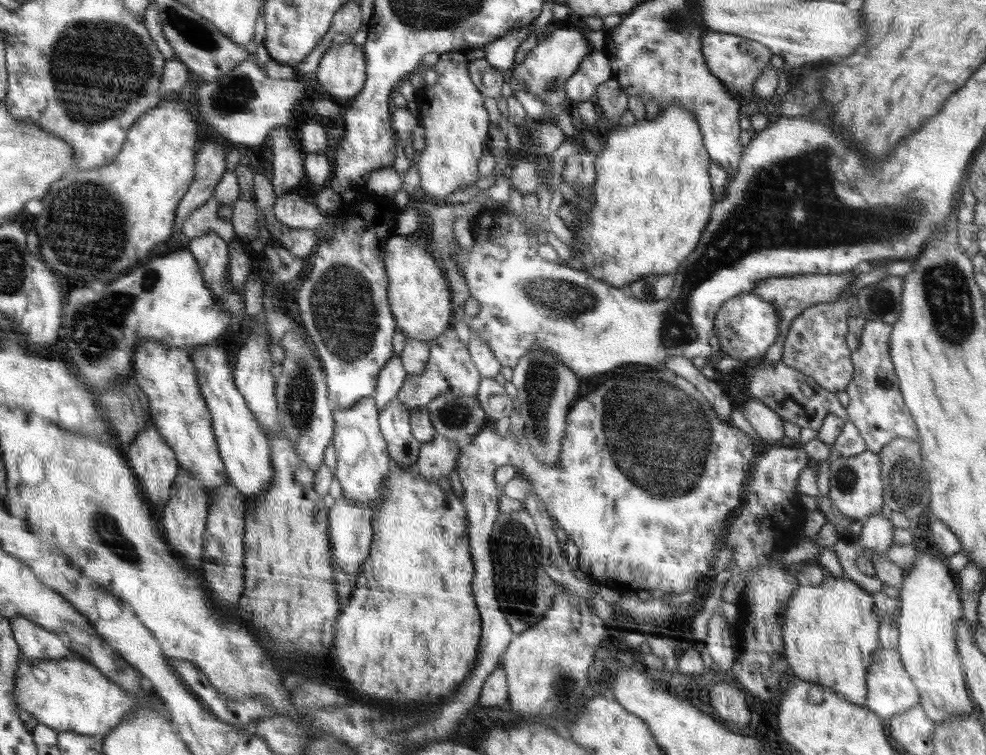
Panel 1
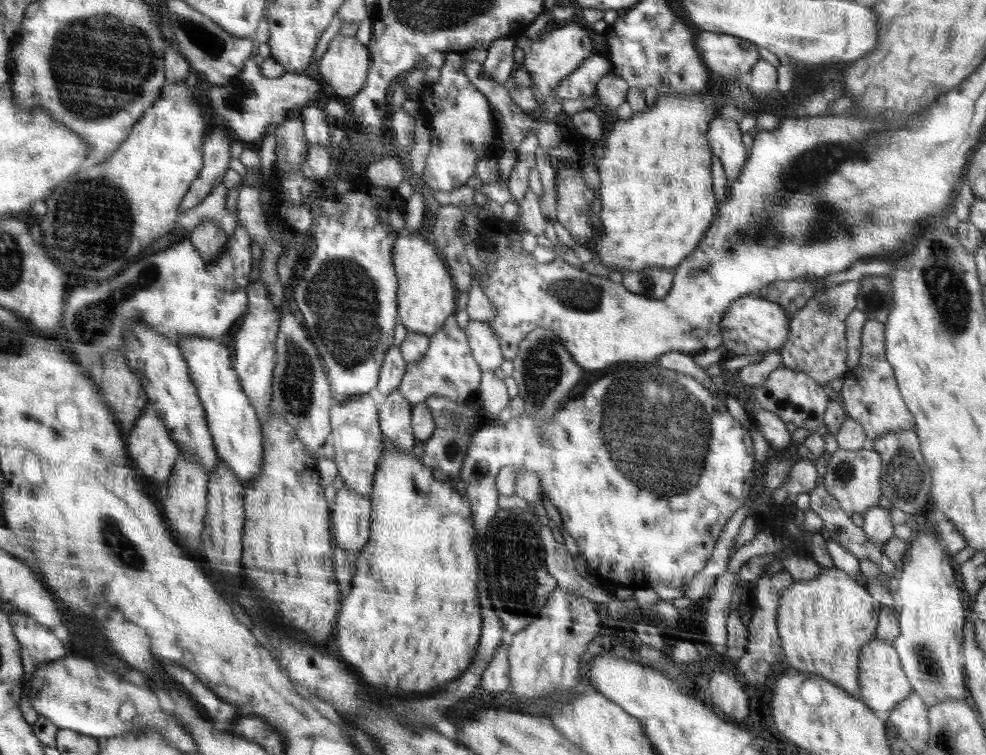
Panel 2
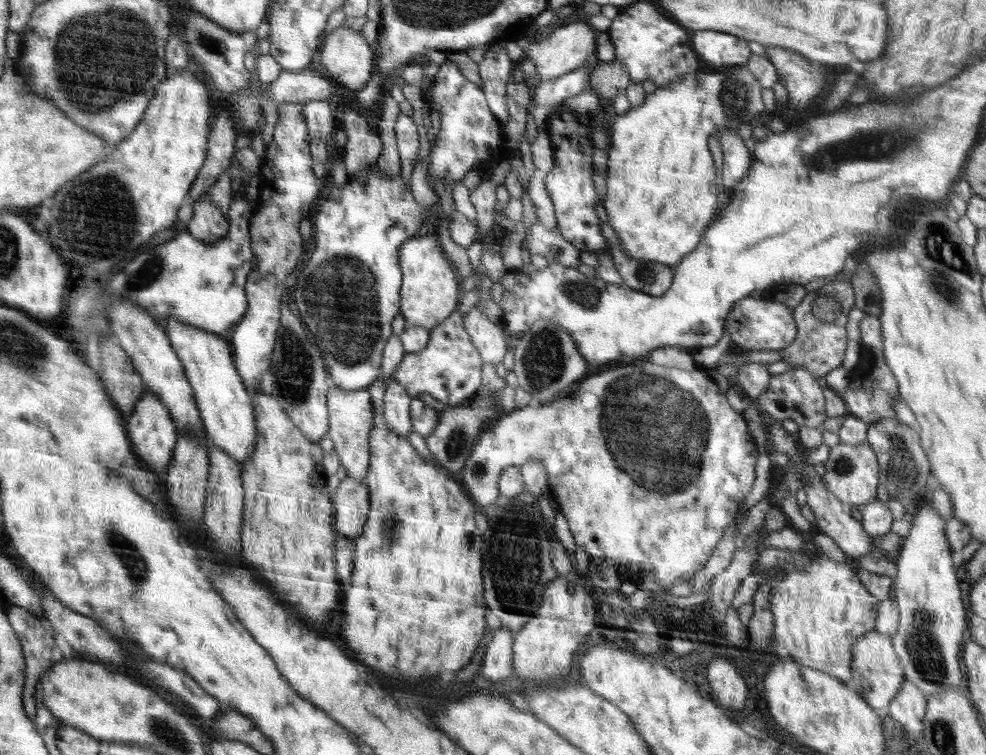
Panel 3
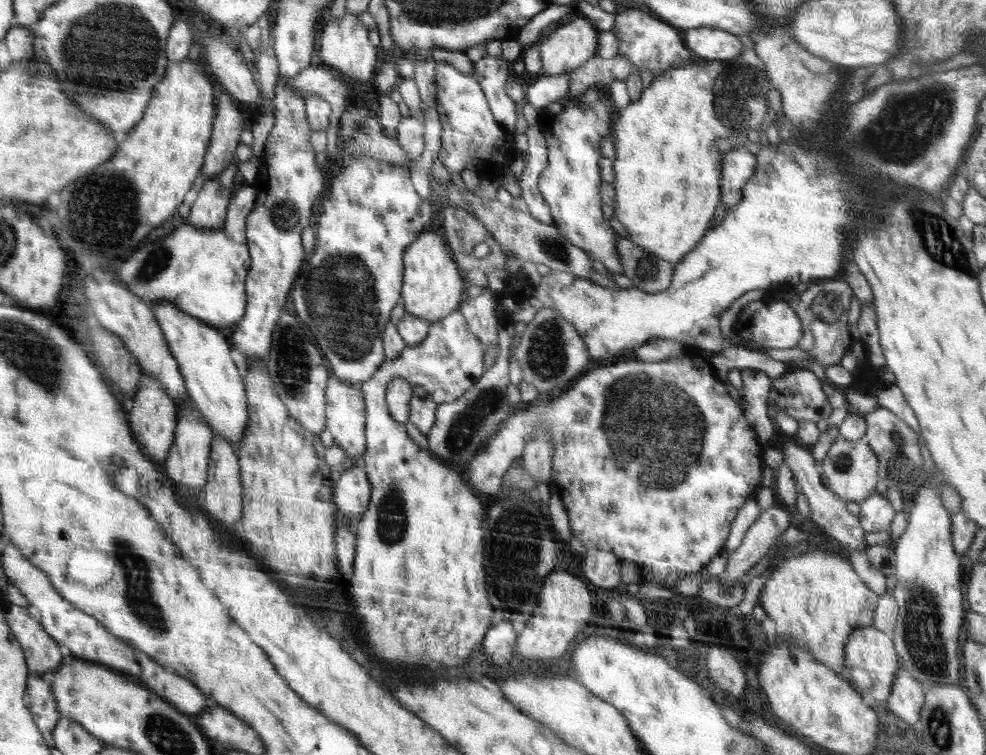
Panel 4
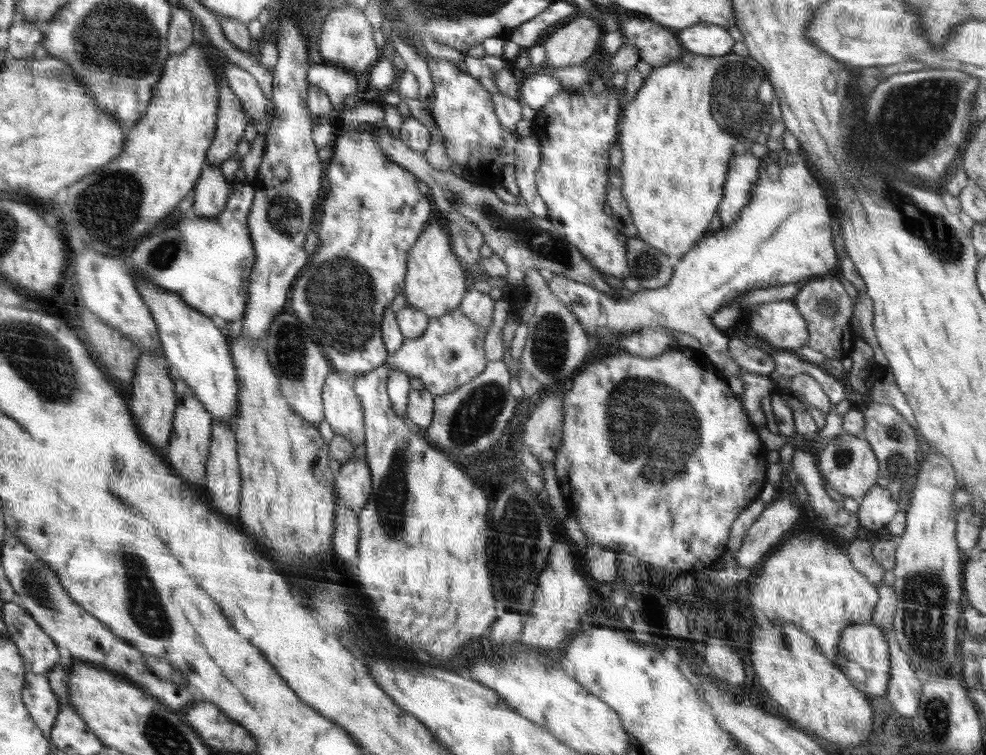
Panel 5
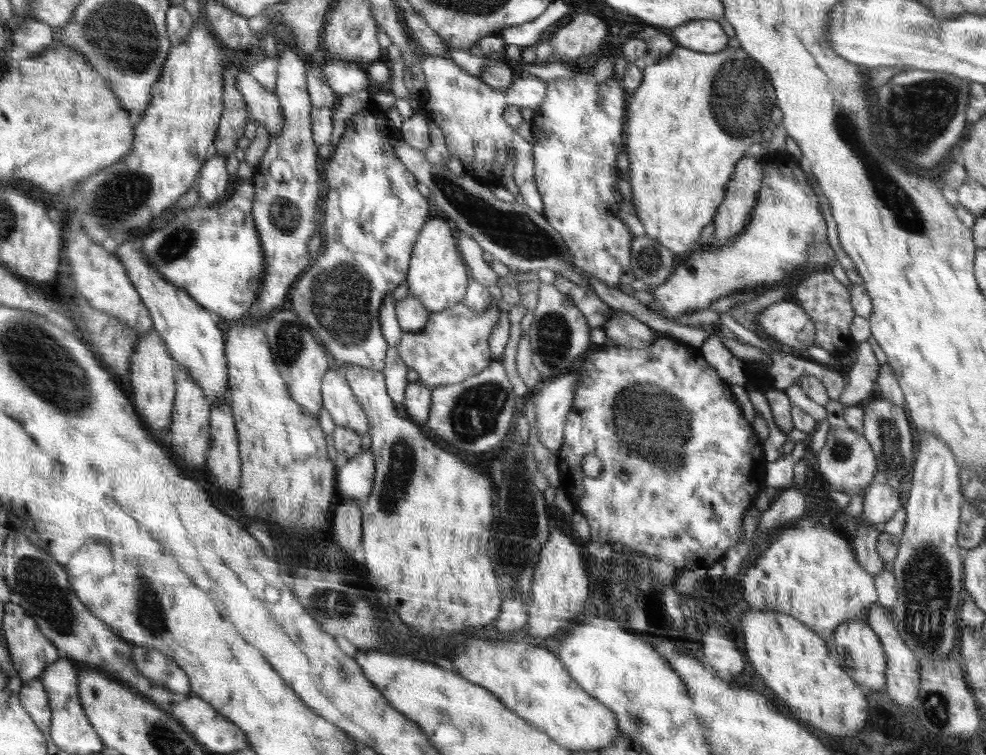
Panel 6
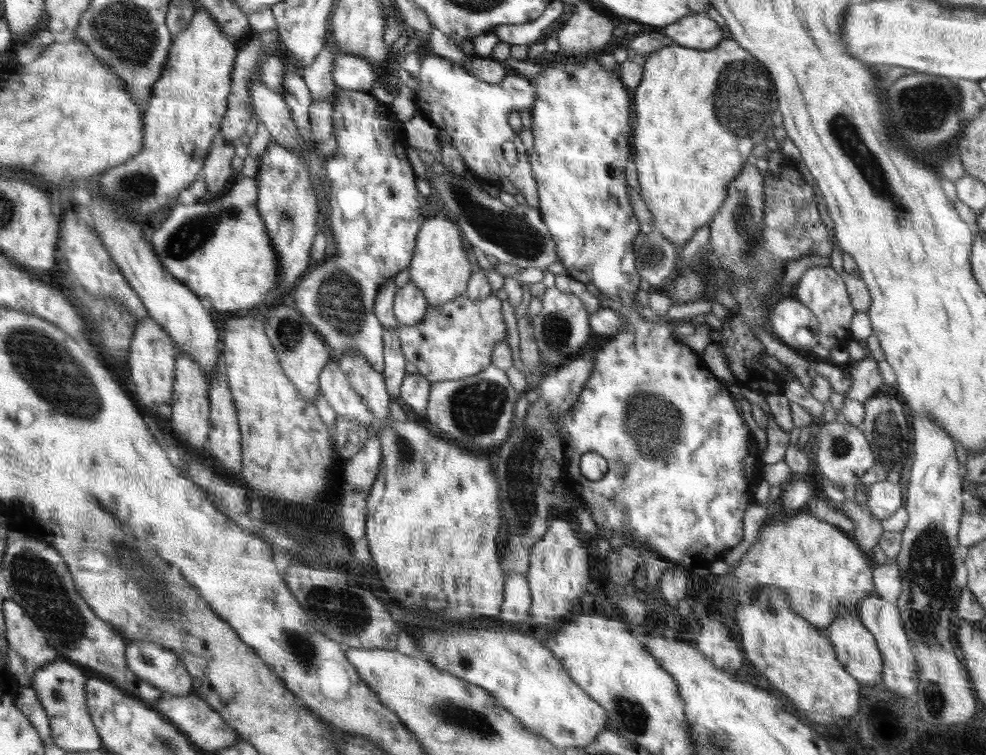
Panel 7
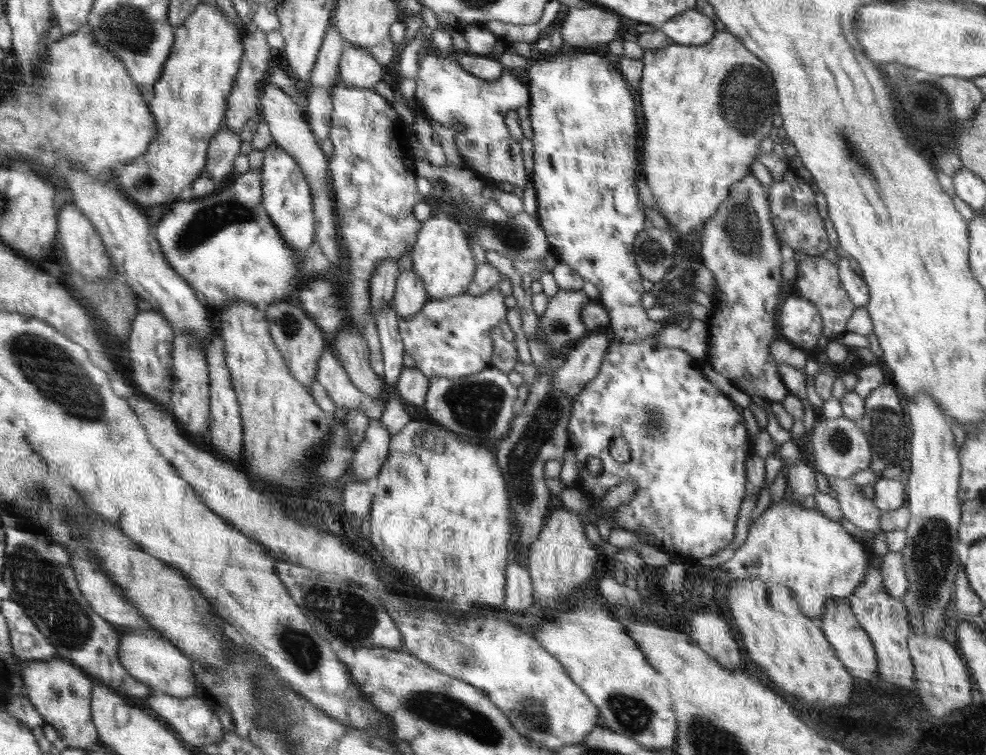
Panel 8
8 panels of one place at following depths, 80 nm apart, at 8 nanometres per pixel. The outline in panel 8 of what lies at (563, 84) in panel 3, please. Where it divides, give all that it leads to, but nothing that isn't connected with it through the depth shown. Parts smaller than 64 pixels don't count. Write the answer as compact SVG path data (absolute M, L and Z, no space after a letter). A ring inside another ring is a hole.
M427 55L417 70L415 98L431 120L446 127L456 126L455 143L465 165L478 175L492 178L497 184L508 182L526 190L533 186L526 174L521 143L516 142L505 123L505 114L519 106L528 106L530 95L527 83L520 83L507 72L493 81L482 80L466 72L452 56Z

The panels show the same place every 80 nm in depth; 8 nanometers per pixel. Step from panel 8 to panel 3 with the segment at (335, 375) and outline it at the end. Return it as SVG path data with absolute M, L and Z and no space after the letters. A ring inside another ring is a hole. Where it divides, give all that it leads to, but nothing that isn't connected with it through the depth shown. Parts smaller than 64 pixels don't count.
M334 387L328 394L329 436L334 450L338 453L340 464L346 468L347 476L363 482L370 462L370 435L373 427L373 406L368 390L344 390Z

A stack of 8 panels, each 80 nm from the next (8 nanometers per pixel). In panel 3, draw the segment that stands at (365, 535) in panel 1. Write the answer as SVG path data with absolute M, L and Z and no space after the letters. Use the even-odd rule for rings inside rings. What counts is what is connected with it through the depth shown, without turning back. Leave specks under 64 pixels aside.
M346 476L332 496L337 510L335 514L339 536L355 542L355 538L363 533L363 526L370 510L369 488L364 482Z

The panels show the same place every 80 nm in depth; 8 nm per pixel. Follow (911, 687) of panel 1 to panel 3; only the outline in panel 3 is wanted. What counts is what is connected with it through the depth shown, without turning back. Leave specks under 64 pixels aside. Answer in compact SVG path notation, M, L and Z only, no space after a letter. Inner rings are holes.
M874 630L858 638L852 646L852 680L846 684L850 690L859 694L870 708L887 709L904 681L902 666L888 636Z

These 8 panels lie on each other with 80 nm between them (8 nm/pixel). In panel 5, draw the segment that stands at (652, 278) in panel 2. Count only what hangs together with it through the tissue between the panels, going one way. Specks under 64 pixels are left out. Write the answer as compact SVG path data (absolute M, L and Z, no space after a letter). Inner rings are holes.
M630 238L626 242L627 263L630 277L636 278L645 290L656 290L664 286L673 275L675 267L666 254L642 239Z

